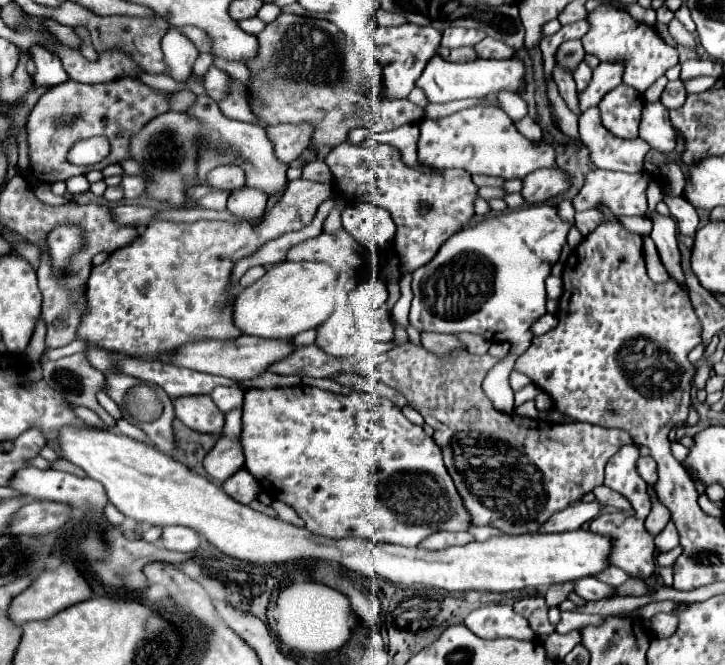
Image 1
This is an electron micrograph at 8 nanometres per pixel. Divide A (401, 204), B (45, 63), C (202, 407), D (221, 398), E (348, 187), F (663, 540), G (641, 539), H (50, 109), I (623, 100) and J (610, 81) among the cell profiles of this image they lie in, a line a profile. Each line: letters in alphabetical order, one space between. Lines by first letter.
A E
B
C
D
F
G
H
I
J

